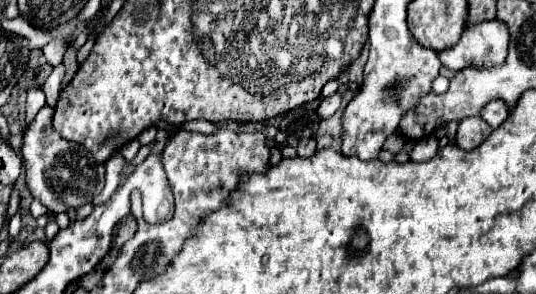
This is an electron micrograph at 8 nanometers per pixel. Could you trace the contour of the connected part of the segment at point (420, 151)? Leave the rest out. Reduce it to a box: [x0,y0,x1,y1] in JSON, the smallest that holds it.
[409,135,439,161]

